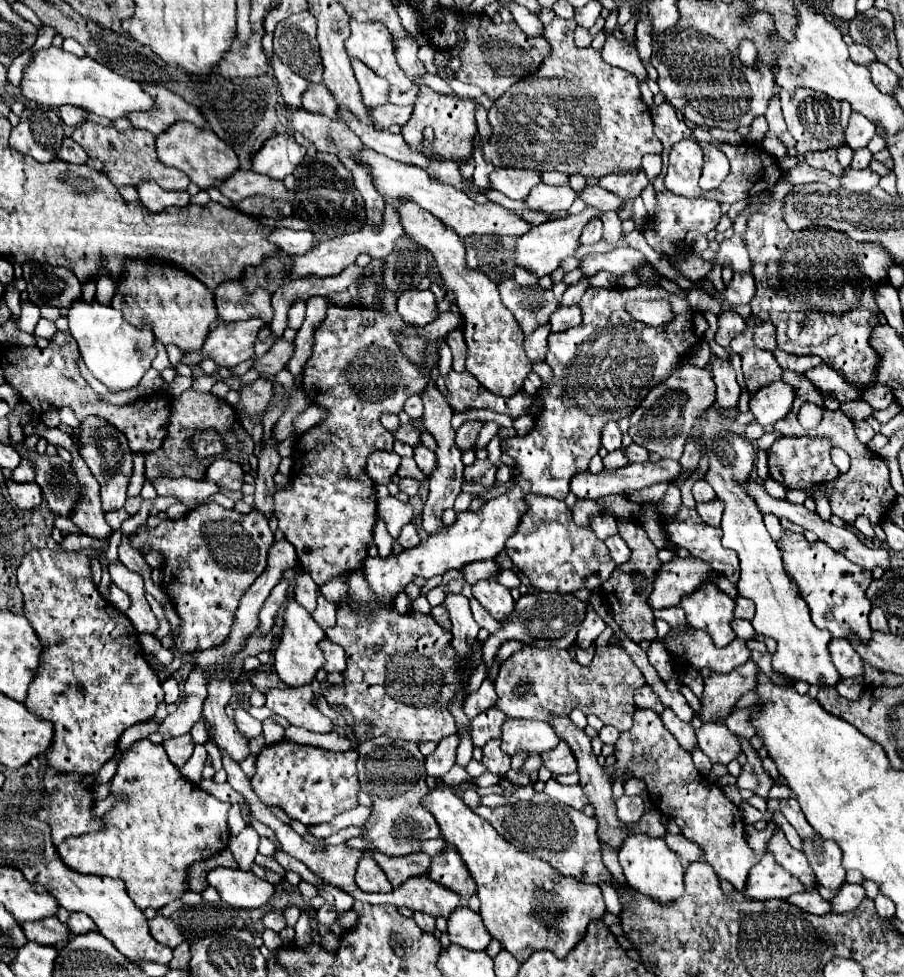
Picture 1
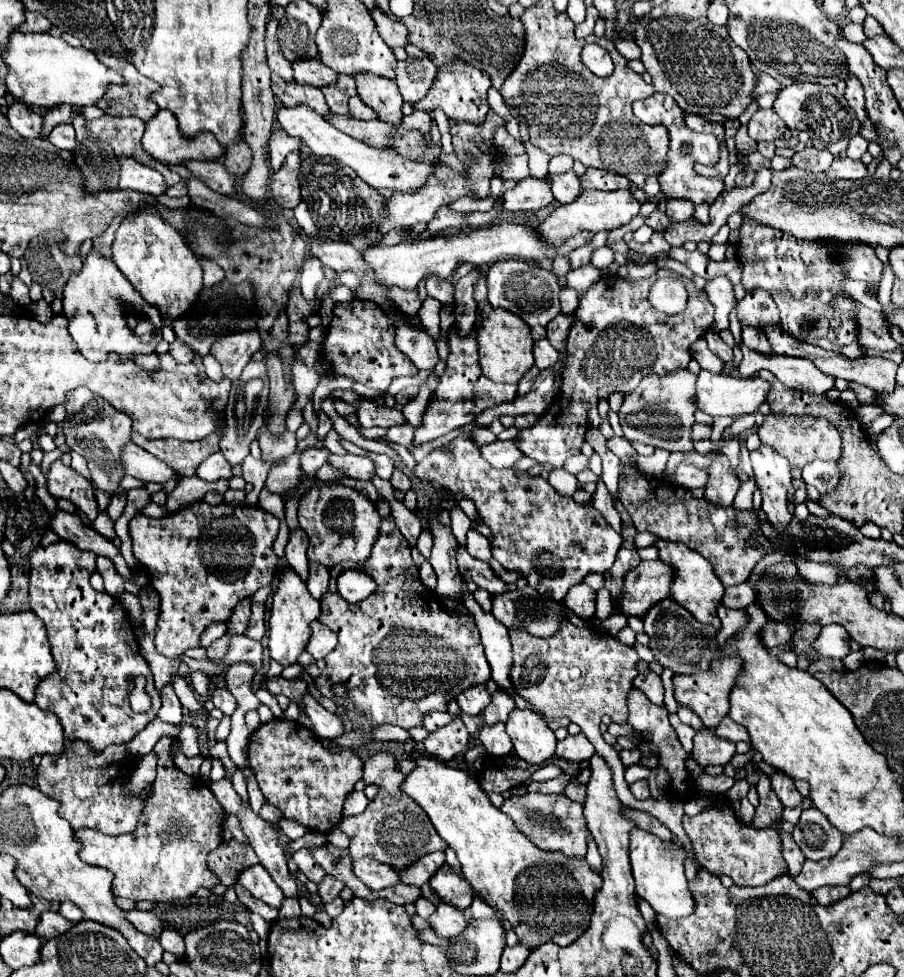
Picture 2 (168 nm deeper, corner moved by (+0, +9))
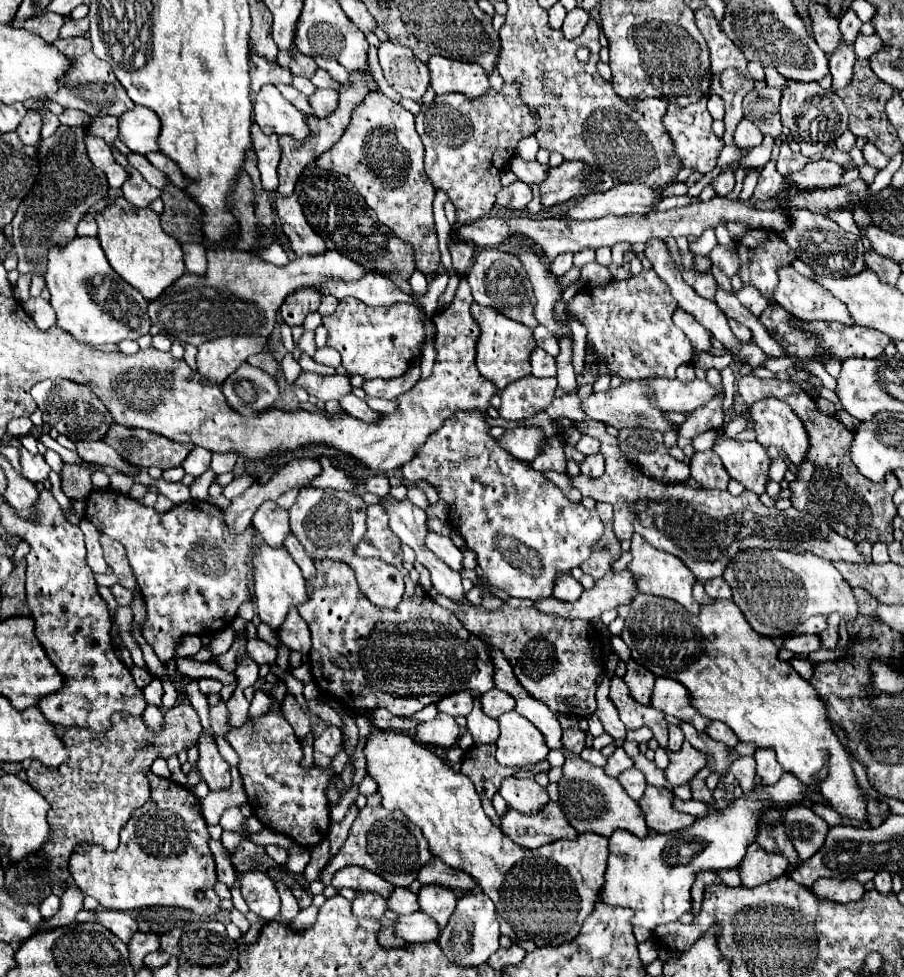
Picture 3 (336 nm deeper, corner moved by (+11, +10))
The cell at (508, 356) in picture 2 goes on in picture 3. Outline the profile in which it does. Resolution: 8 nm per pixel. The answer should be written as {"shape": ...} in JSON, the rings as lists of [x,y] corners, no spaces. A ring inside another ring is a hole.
{"shape":[[[475,301],[470,310],[479,327],[482,327],[476,343],[476,367],[482,373],[482,377],[492,381],[498,389],[504,389],[508,383],[530,375],[530,353],[532,353],[532,347],[536,347],[532,339],[532,331],[494,308],[483,307]],[[487,319],[488,321],[484,321]]]}

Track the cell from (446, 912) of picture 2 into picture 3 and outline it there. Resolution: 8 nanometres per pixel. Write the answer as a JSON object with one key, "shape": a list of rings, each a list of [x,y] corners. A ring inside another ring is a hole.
{"shape":[[[418,911],[412,915],[398,917],[398,923],[394,923],[394,933],[406,943],[426,943],[438,939],[440,927],[424,911]]]}

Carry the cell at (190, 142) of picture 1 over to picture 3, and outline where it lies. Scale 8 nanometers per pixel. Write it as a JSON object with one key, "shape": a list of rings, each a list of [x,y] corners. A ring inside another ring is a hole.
{"shape":[[[134,107],[120,117],[120,141],[128,145],[130,151],[148,155],[152,151],[160,151],[158,147],[160,135],[160,119],[154,111],[146,107]]]}

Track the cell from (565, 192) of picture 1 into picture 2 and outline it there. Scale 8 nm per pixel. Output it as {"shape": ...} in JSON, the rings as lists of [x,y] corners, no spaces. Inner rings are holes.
{"shape":[[[523,178],[515,184],[515,188],[503,194],[503,208],[505,210],[541,210],[553,202],[551,184],[549,180],[535,180]]]}

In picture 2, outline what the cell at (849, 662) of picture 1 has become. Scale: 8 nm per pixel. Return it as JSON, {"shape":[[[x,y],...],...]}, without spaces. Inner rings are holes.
{"shape":[[[831,624],[831,626],[823,626],[817,640],[815,640],[815,650],[821,656],[827,658],[843,658],[851,652],[849,648],[849,636],[847,630],[839,624]]]}

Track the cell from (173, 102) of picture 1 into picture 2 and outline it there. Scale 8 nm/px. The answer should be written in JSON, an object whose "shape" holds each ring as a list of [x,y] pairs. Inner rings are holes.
{"shape":[[[97,54],[97,58],[107,68],[119,72],[125,80],[123,84],[111,84],[111,88],[107,88],[107,96],[103,96],[97,106],[109,116],[137,116],[143,122],[151,120],[159,108],[149,100],[149,94],[159,90],[159,86],[151,84],[149,78],[139,74],[139,70],[123,58],[103,54]]]}

